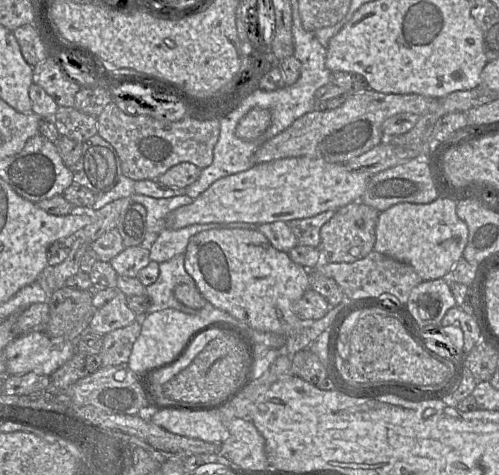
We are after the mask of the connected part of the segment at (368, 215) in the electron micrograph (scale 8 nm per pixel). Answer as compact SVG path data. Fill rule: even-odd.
M360 201L349 203L336 210L334 216L320 230L321 242L318 249L322 261L352 263L366 257L374 249L379 213L375 208Z

